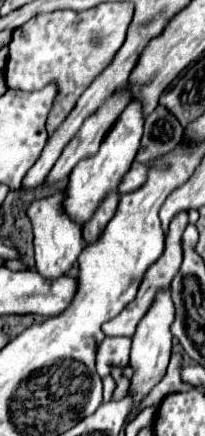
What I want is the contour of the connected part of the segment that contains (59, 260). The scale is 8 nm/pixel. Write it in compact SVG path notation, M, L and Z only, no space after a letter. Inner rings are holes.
M63 193L53 195L49 199L33 201L31 207L27 209L27 215L33 221L33 233L35 233L35 263L37 263L37 271L41 273L41 277L45 277L49 281L65 275L75 265L79 253L85 247L83 237L81 237L81 227L77 223L73 223L61 211L61 201L63 201Z

